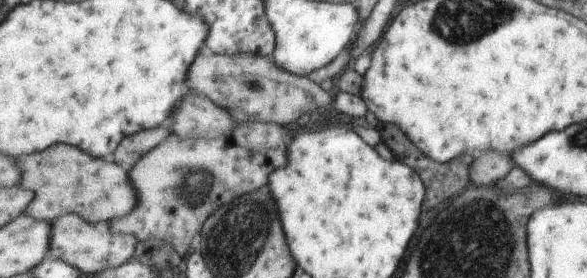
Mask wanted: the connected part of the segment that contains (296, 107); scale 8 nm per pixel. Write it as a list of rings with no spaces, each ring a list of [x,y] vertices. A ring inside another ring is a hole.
[[[206,45],[200,47],[198,59],[194,61],[194,67],[190,67],[190,75],[188,75],[186,81],[188,83],[194,83],[196,81],[196,85],[194,87],[190,85],[190,89],[194,89],[198,95],[210,99],[220,109],[226,109],[230,113],[230,117],[237,124],[258,121],[278,124],[284,127],[298,121],[306,113],[314,116],[314,111],[321,111],[334,104],[334,95],[332,92],[322,89],[309,76],[294,75],[280,69],[271,59],[271,56],[258,56],[252,53],[215,54]]]

